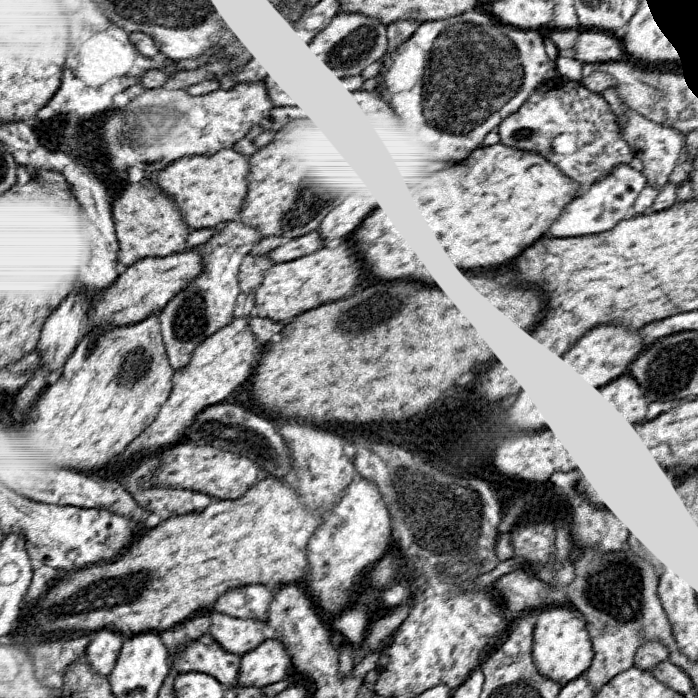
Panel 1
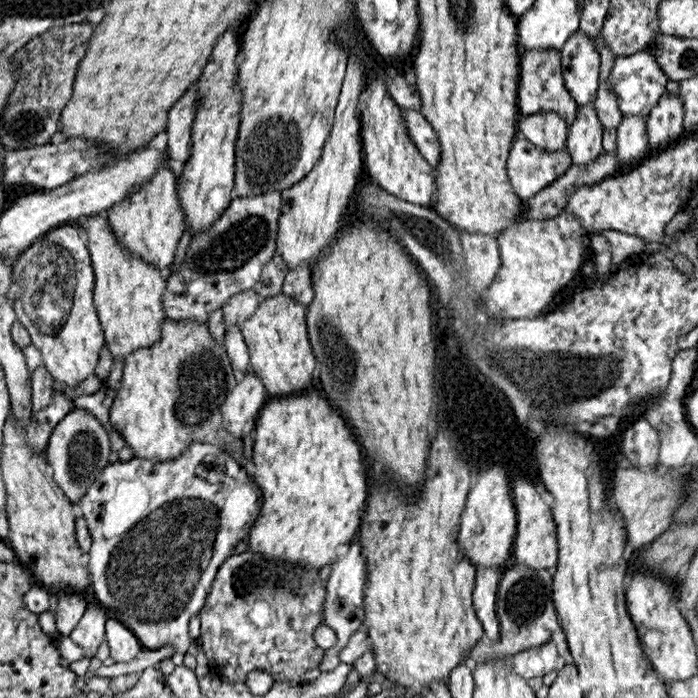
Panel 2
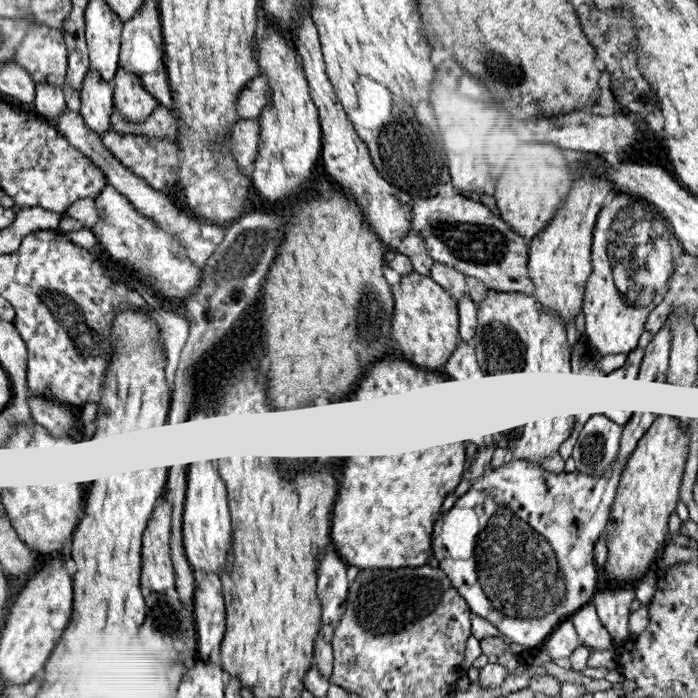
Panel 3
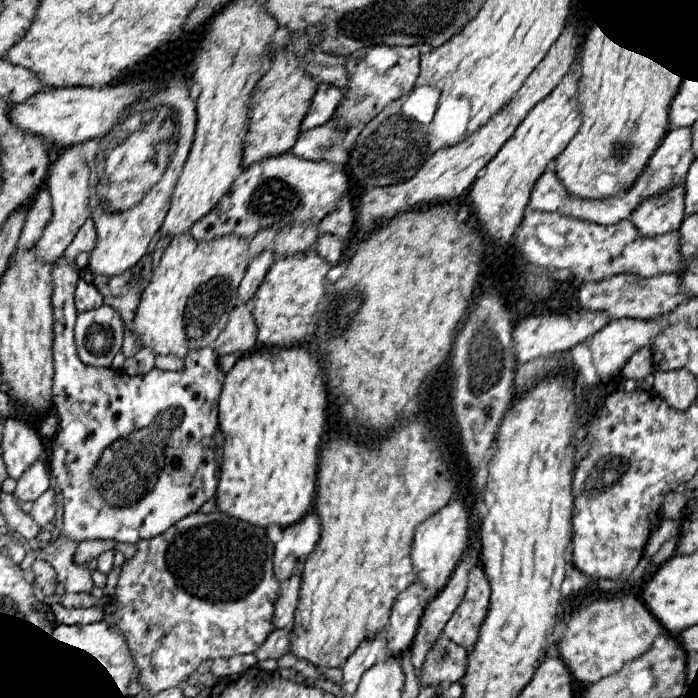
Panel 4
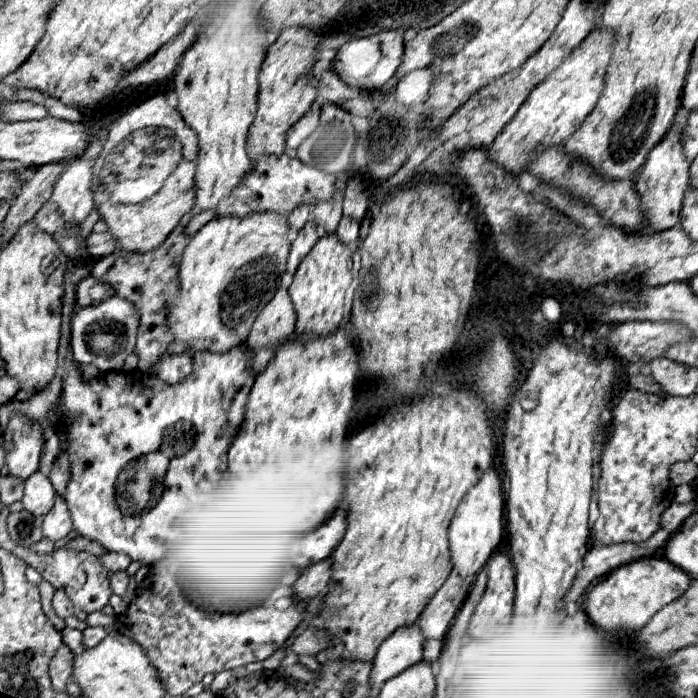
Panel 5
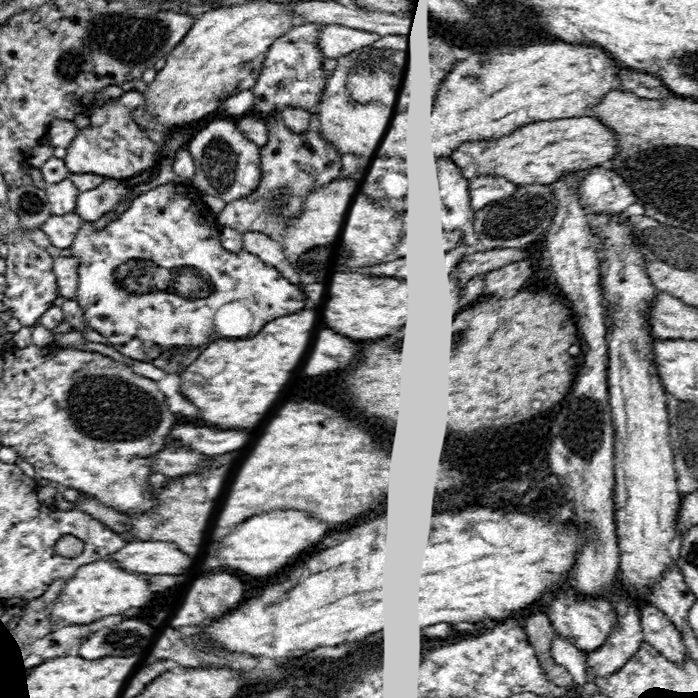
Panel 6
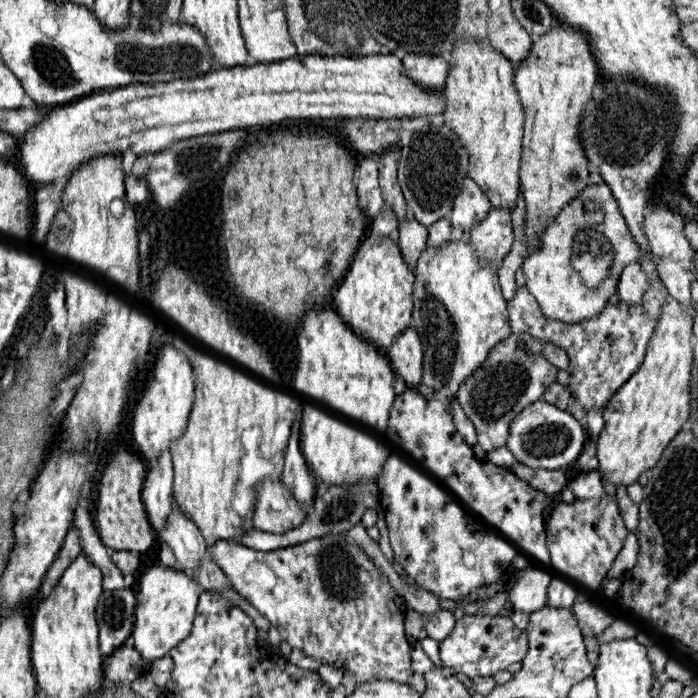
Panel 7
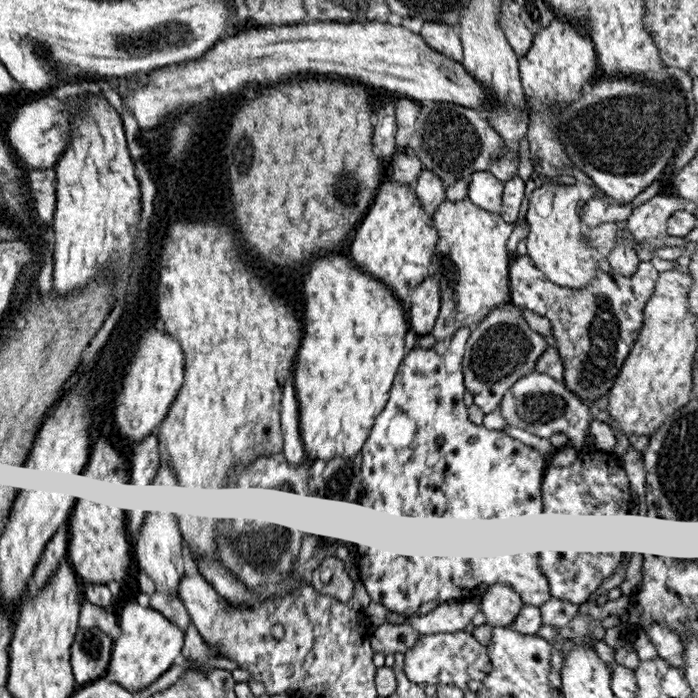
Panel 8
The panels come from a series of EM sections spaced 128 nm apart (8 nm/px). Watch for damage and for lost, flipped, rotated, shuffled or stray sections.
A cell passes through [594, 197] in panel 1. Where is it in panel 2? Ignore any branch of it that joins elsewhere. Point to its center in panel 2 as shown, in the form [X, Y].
[343, 606]

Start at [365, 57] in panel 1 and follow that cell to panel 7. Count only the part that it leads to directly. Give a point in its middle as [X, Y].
[542, 436]

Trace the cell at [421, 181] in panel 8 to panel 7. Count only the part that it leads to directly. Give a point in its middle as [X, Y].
[413, 238]

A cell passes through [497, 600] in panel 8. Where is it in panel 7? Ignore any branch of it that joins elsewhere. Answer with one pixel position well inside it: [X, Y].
[529, 594]

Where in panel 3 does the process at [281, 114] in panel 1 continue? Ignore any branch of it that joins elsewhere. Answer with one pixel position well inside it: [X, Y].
[585, 365]

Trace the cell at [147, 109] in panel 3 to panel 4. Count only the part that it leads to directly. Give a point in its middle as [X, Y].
[662, 214]

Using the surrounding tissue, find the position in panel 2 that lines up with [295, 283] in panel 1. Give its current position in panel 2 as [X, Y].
[267, 353]

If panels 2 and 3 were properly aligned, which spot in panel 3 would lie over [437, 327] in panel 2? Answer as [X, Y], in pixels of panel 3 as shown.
[265, 314]

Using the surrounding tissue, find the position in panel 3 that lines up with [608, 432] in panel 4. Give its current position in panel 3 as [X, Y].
[72, 278]

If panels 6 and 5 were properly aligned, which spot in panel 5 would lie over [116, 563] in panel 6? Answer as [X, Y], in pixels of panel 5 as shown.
[405, 668]

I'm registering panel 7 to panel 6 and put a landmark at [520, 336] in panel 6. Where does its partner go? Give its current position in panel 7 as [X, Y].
[316, 206]

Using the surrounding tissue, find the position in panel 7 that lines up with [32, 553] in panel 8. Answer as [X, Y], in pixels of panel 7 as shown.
[45, 525]

